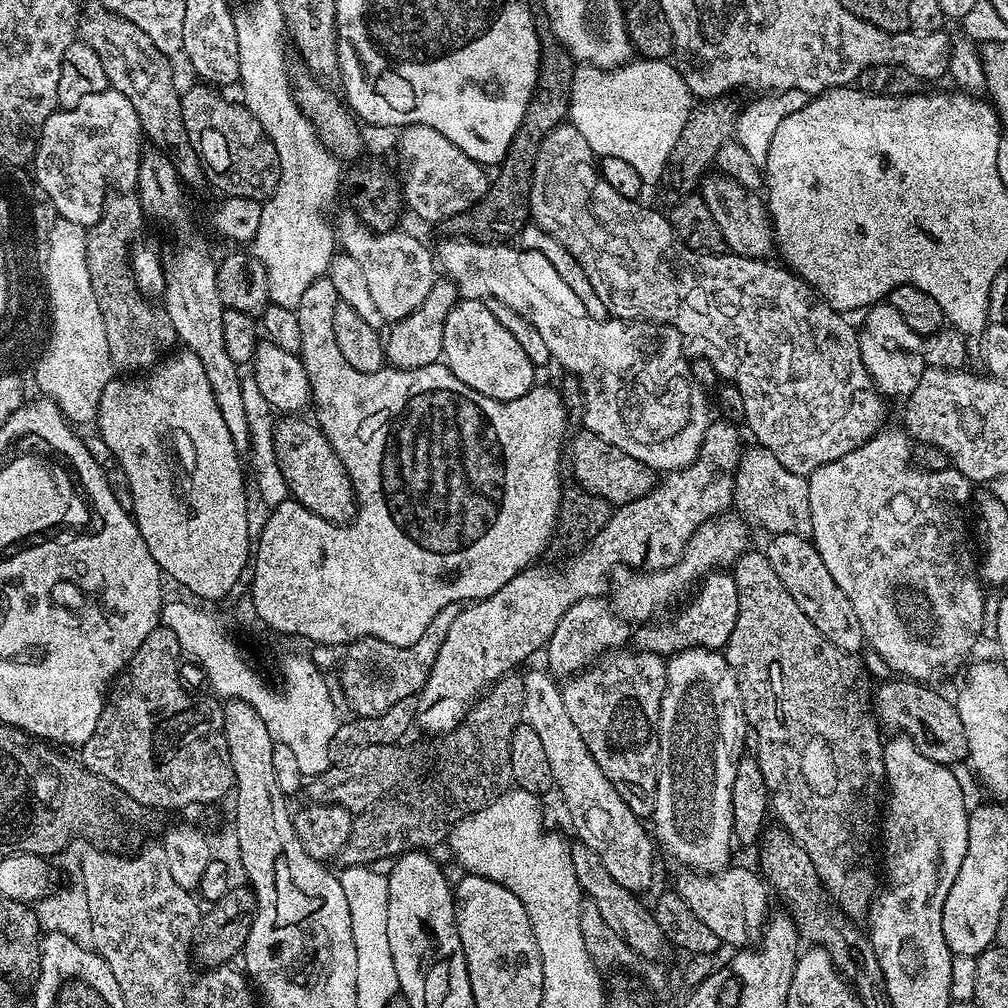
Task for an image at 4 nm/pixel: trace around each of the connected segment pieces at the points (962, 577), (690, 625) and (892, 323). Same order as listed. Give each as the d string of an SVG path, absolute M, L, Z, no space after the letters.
M881 427L879 432L872 435L860 448L842 454L842 458L834 458L834 462L826 462L818 466L806 477L808 481L808 497L810 498L810 522L812 523L811 541L815 544L826 570L830 570L830 578L838 584L838 590L846 594L858 622L862 626L867 647L873 648L880 655L880 660L888 668L893 668L897 677L917 682L936 682L944 676L944 672L952 672L972 652L980 631L984 628L984 592L982 581L978 575L978 564L968 553L968 524L964 521L964 507L972 496L973 485L969 480L948 467L941 472L924 472L914 463L914 448L910 437L903 427Z
M731 571L709 572L699 581L698 587L692 594L692 601L681 612L674 613L669 618L668 624L653 623L651 626L641 627L644 628L640 632L640 640L644 643L641 645L647 651L657 654L675 654L683 652L685 648L697 646L720 650L727 644L734 630L734 622L738 618L738 586L734 582Z
M881 302L873 304L863 313L864 325L859 325L860 353L872 383L885 397L907 398L918 386L925 370L924 340L917 332L910 330L902 316L892 304Z

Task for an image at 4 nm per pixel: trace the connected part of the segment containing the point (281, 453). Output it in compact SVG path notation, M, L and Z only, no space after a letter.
M284 414L274 426L274 454L278 458L282 478L286 478L291 499L318 514L318 518L343 526L356 514L356 495L348 471L319 427L311 419L304 418L300 414Z

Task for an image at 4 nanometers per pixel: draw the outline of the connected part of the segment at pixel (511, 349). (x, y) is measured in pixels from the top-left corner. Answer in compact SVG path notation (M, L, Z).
M461 299L456 307L449 310L442 330L443 363L466 386L478 390L495 400L513 400L526 394L534 387L537 369L526 358L526 350L518 346L518 341L490 310L486 310L483 299Z

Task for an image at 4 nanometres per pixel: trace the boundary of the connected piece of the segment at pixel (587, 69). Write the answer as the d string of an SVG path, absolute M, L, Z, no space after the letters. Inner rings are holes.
M633 58L621 68L596 68L592 64L580 64L572 83L572 105L568 108L570 122L590 142L597 157L613 156L630 162L645 185L652 184L665 175L665 168L674 144L682 128L686 126L688 115L694 107L692 91L686 86L682 74L675 63L668 60L645 60Z

